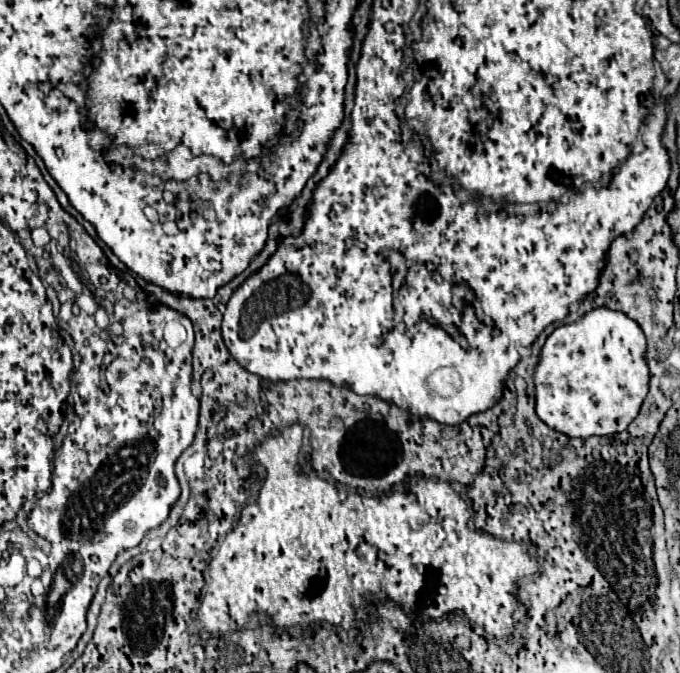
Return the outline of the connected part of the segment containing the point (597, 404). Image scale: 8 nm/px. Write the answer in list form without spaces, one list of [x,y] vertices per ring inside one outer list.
[[[594,307],[578,321],[562,325],[554,329],[552,335],[548,335],[534,371],[534,385],[536,415],[554,431],[578,439],[622,433],[636,419],[650,387],[650,371],[646,363],[646,335],[634,319],[626,317],[626,313],[608,307]]]

